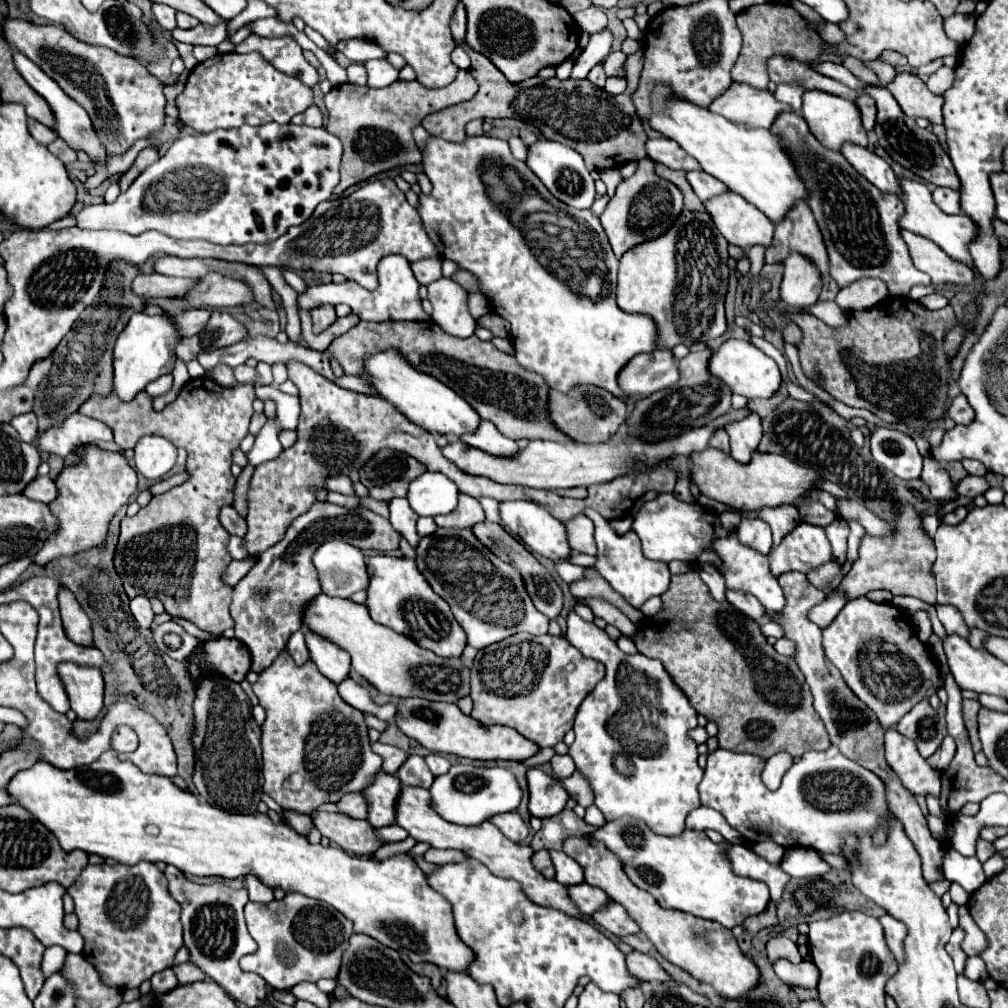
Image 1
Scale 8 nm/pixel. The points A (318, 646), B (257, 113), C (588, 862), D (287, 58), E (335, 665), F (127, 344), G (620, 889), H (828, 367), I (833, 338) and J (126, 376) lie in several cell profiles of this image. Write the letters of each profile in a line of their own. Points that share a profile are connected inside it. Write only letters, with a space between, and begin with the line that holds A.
A E
B
C G
D
F J
H I

